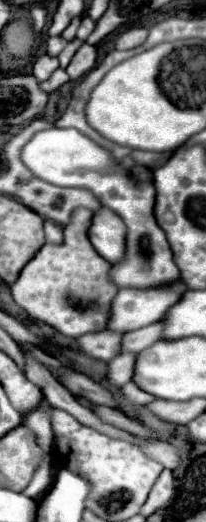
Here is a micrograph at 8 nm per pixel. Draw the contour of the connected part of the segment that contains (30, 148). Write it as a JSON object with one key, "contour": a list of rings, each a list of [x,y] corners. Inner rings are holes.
{"contour":[[[49,128],[37,132],[21,150],[21,162],[33,172],[33,176],[71,188],[87,188],[91,190],[99,202],[111,208],[127,226],[125,238],[125,258],[111,266],[111,282],[117,288],[157,288],[171,286],[181,280],[179,268],[173,262],[173,252],[165,238],[165,232],[157,226],[153,216],[155,204],[155,188],[151,182],[137,182],[129,178],[127,170],[119,166],[117,160],[111,158],[107,150],[91,142],[87,136],[79,134],[71,128]]]}

